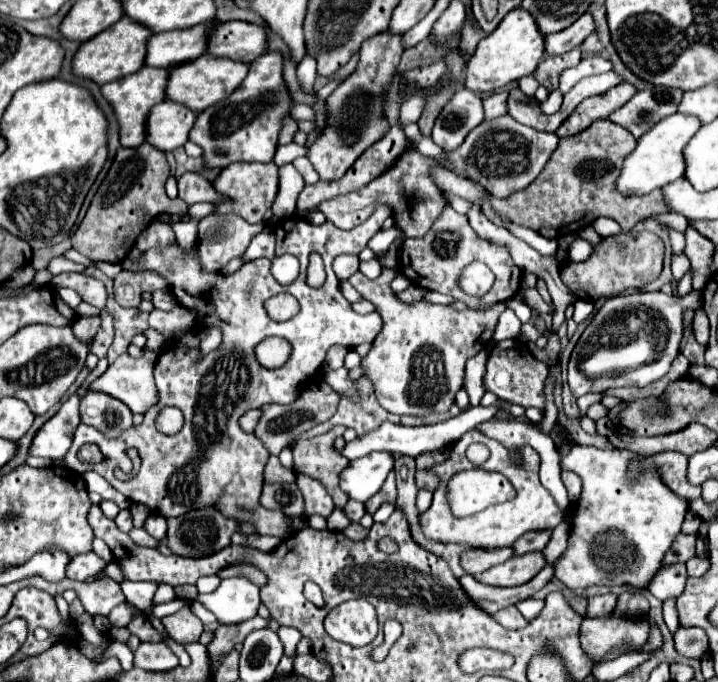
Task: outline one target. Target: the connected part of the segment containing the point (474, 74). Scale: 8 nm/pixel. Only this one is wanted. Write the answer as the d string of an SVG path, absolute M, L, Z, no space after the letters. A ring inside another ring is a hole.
M519 6L501 20L495 32L485 36L477 44L475 54L467 62L465 88L473 92L493 92L497 88L503 88L509 82L517 82L519 78L533 74L543 56L545 56L545 36L539 32L535 18L525 8Z

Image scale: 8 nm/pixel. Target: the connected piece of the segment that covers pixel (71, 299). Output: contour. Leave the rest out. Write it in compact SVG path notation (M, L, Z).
M59 288L57 292L61 294L61 298L63 298L71 308L77 308L77 306L83 302L81 296L79 296L75 290L71 290L71 288Z

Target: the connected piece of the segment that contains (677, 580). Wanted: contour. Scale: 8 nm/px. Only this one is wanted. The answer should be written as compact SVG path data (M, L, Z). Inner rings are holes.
M673 564L669 568L663 568L657 572L657 576L651 580L649 592L657 598L678 597L681 595L681 588L685 586L687 570L683 564Z

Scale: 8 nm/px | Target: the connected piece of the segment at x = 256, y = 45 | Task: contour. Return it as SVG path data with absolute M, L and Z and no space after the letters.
M221 22L209 40L209 54L251 64L269 48L267 30L251 22Z

